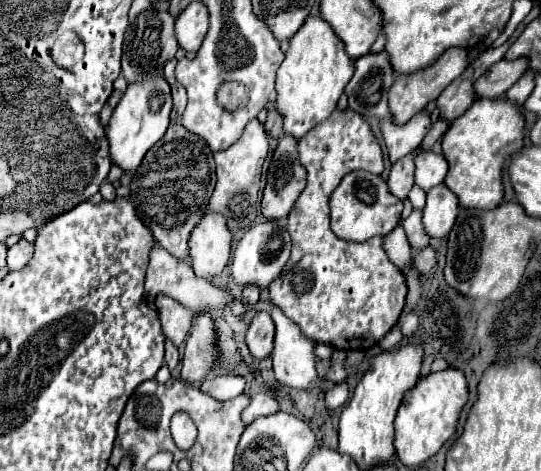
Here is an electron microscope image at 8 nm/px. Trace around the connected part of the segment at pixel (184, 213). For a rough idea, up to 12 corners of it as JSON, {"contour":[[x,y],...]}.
{"contour":[[177,59],[167,135],[133,173],[137,217],[177,259],[215,187],[213,153],[181,125]]}

